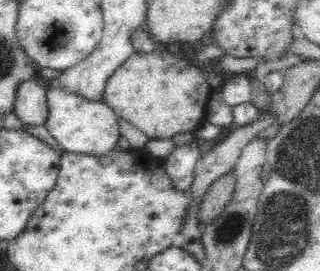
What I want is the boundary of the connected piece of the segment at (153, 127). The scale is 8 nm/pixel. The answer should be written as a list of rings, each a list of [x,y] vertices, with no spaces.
[[[160,46],[152,53],[135,51],[106,79],[104,85],[105,104],[150,140],[170,139],[176,133],[191,132],[202,125],[206,103],[213,91],[194,61],[180,59],[170,51],[167,46]]]

